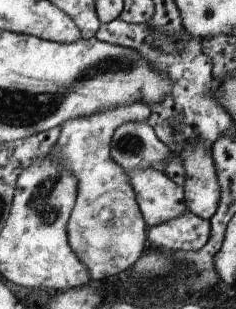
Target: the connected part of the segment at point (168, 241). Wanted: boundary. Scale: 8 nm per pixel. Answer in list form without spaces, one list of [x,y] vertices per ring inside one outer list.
[[[185,211],[174,220],[148,228],[147,246],[165,255],[177,250],[195,252],[207,243],[209,236],[209,220]]]

